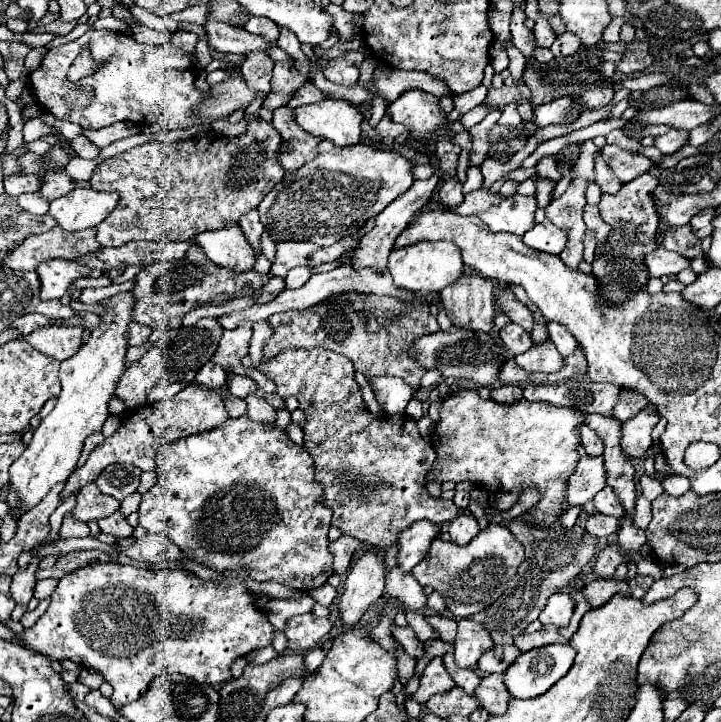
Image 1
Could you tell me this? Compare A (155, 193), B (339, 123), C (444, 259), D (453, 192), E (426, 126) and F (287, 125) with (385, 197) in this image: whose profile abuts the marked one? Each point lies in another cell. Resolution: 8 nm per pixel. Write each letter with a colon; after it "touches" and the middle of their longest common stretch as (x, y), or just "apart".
A: touches (270, 190)
B: touches (340, 146)
C: apart
D: apart
E: apart
F: touches (307, 162)

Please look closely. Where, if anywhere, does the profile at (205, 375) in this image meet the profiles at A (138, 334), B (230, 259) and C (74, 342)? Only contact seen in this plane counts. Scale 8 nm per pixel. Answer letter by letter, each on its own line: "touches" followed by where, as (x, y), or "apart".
A: apart
B: apart
C: apart

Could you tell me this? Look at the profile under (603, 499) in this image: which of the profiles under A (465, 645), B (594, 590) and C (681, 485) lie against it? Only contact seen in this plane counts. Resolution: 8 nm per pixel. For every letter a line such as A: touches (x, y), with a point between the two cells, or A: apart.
A: apart
B: apart
C: apart

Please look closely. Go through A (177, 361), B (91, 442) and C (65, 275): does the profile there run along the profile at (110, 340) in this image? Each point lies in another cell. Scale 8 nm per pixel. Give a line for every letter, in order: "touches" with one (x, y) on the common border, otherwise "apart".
A: touches (120, 378)
B: touches (83, 446)
C: apart

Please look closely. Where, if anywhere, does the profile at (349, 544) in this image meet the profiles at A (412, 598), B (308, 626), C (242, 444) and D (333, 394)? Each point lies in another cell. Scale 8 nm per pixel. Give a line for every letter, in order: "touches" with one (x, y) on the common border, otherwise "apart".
A: apart
B: apart
C: touches (332, 556)
D: touches (354, 537)

